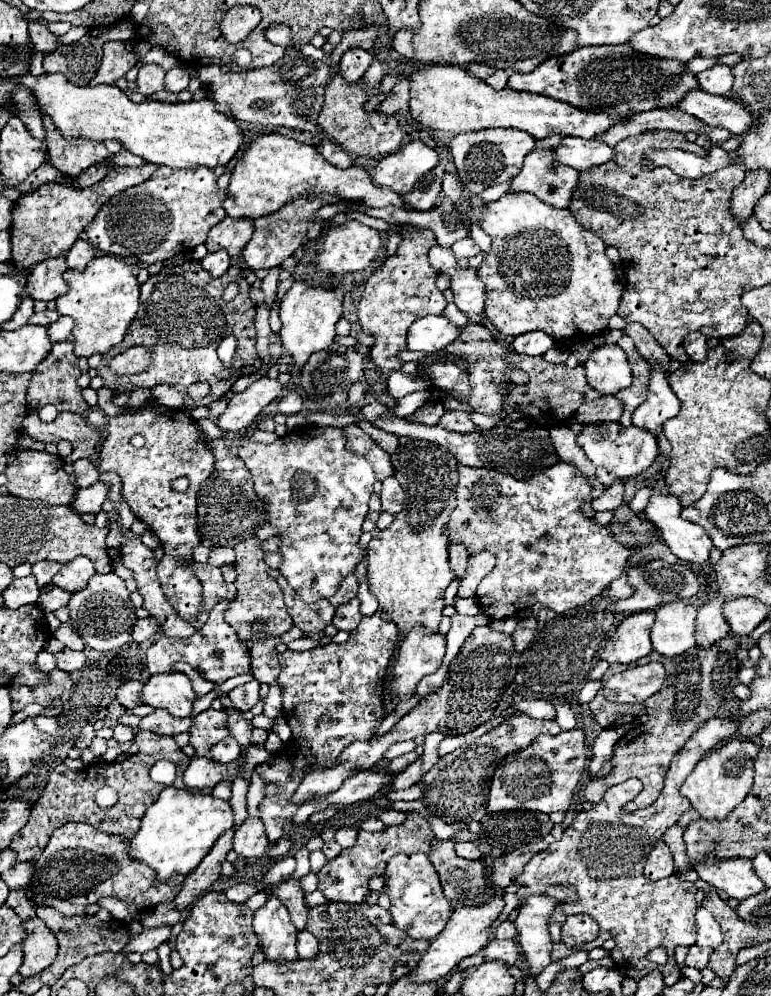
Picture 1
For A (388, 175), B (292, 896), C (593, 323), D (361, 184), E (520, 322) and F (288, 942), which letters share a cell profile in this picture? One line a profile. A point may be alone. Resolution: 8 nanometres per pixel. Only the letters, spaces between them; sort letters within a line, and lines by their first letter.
A
B
C E
D
F

